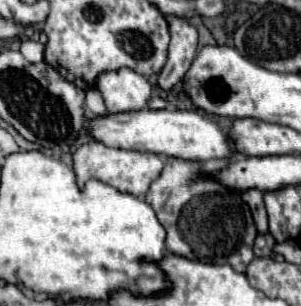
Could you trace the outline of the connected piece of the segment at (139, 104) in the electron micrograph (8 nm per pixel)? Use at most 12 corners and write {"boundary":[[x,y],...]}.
{"boundary":[[134,70],[102,74],[110,114],[144,110],[152,84]]}

